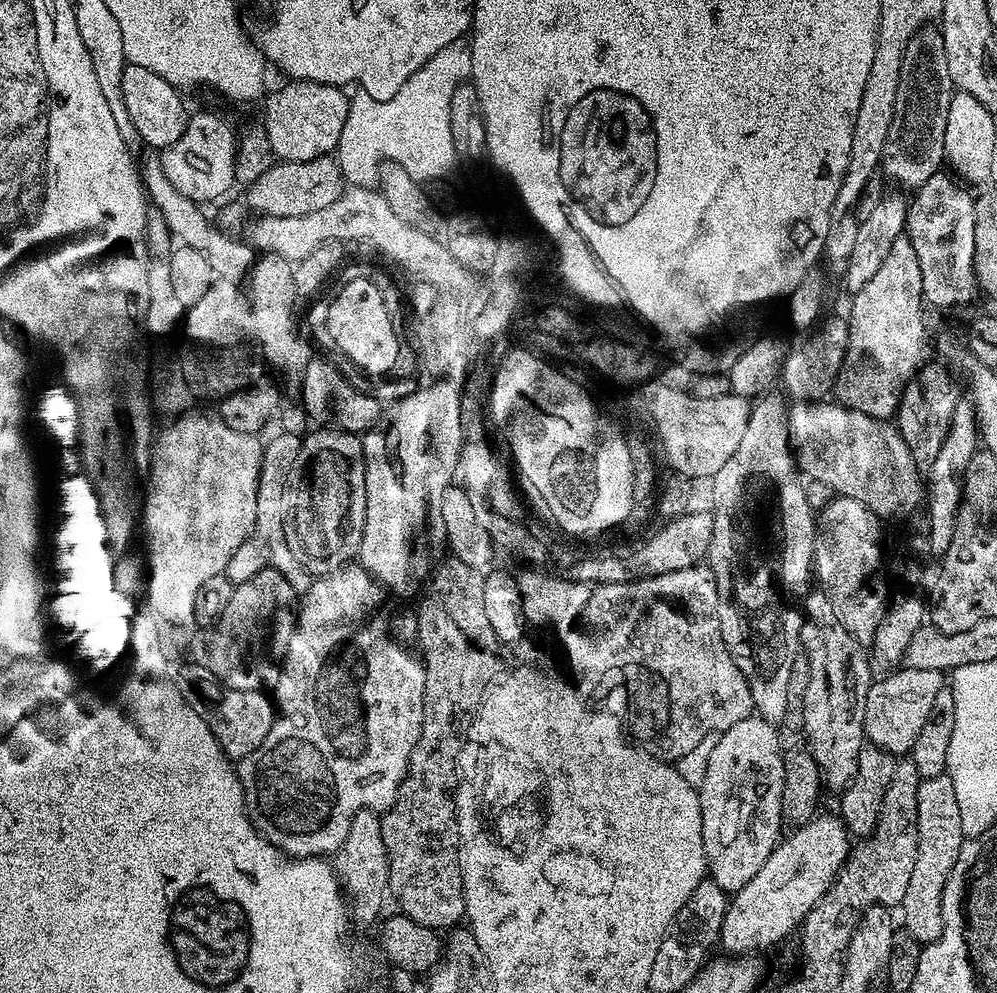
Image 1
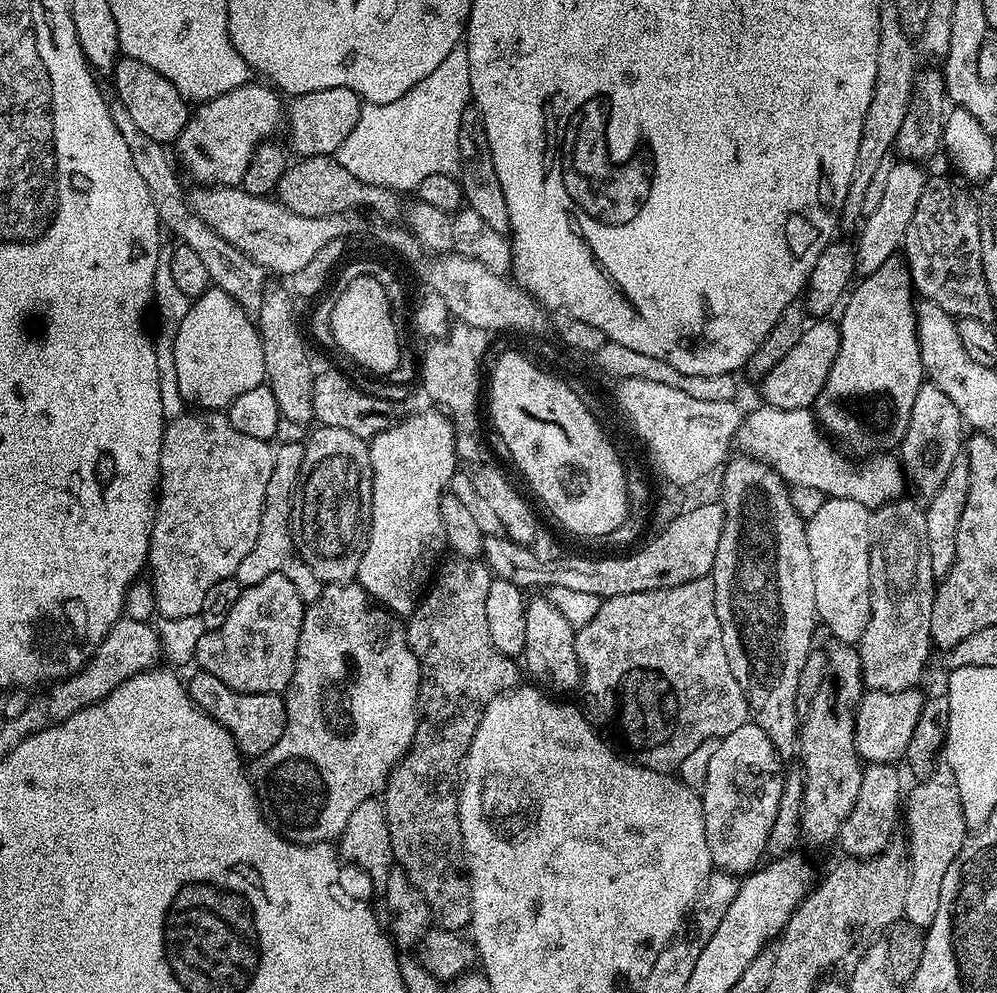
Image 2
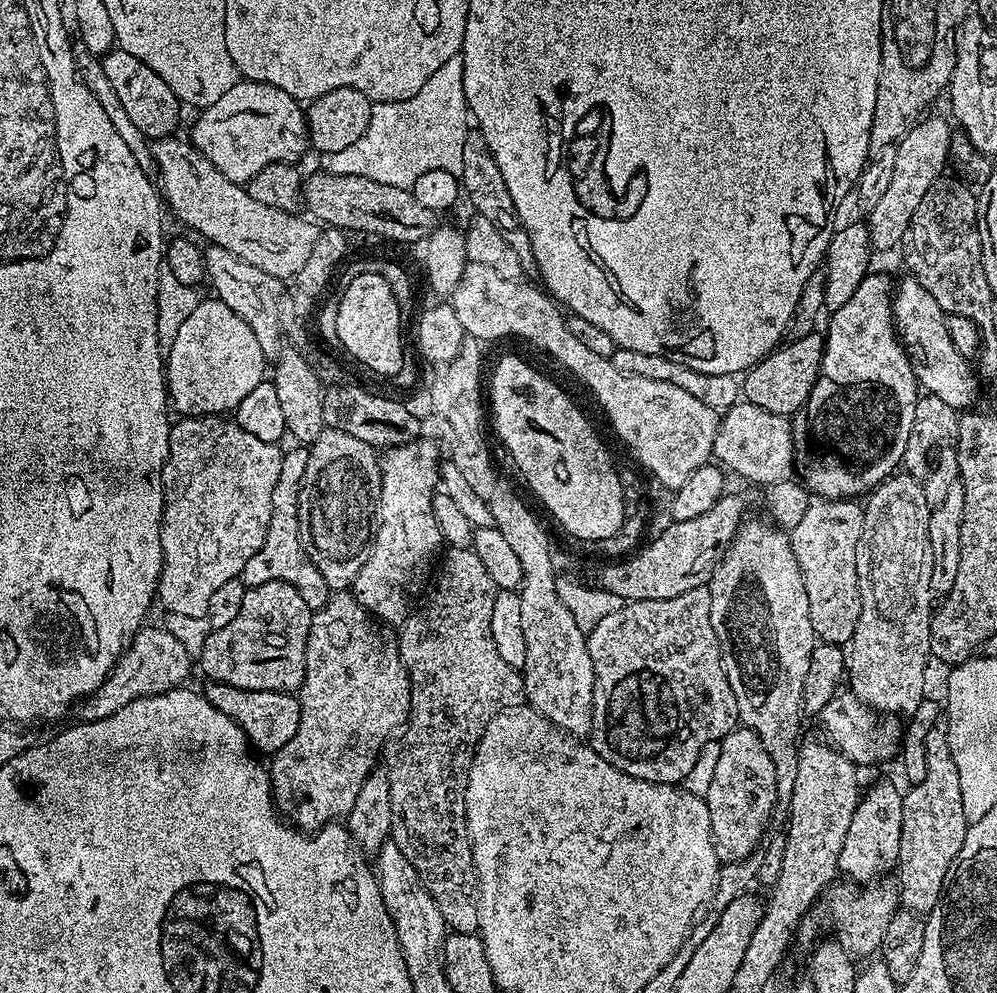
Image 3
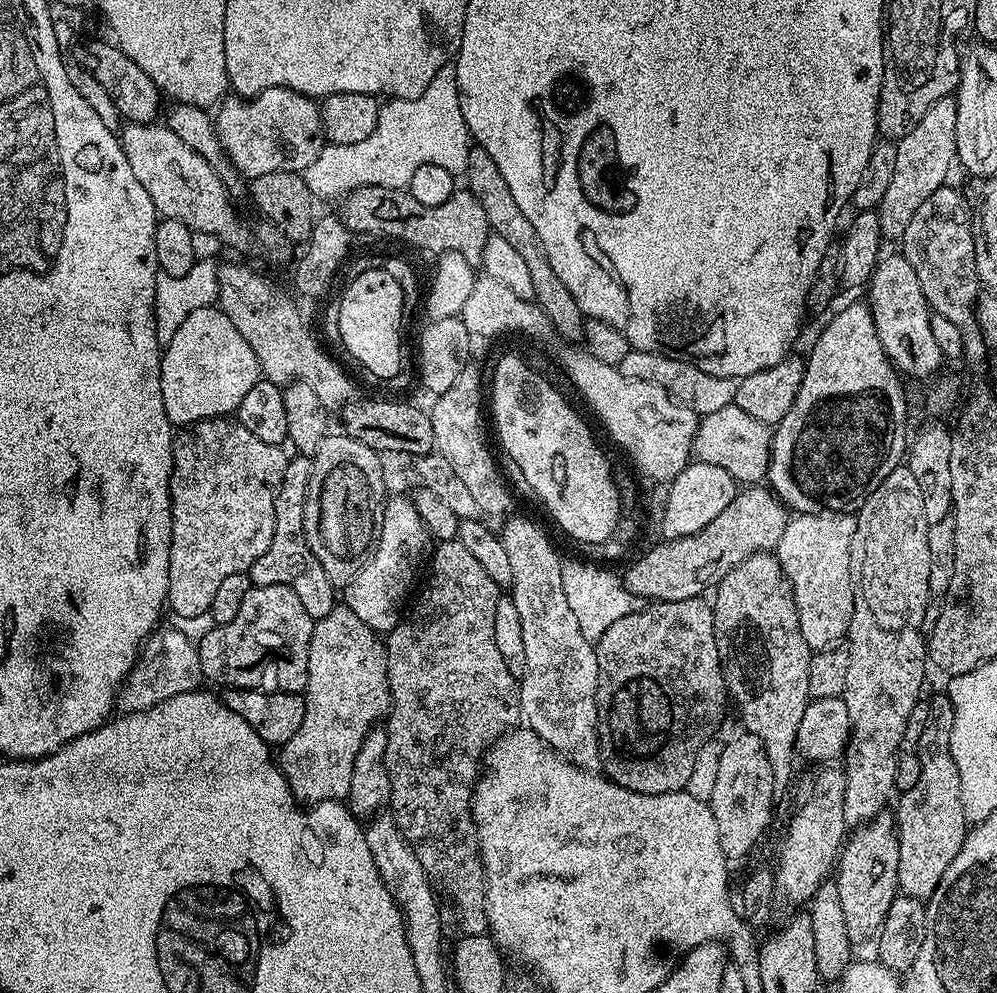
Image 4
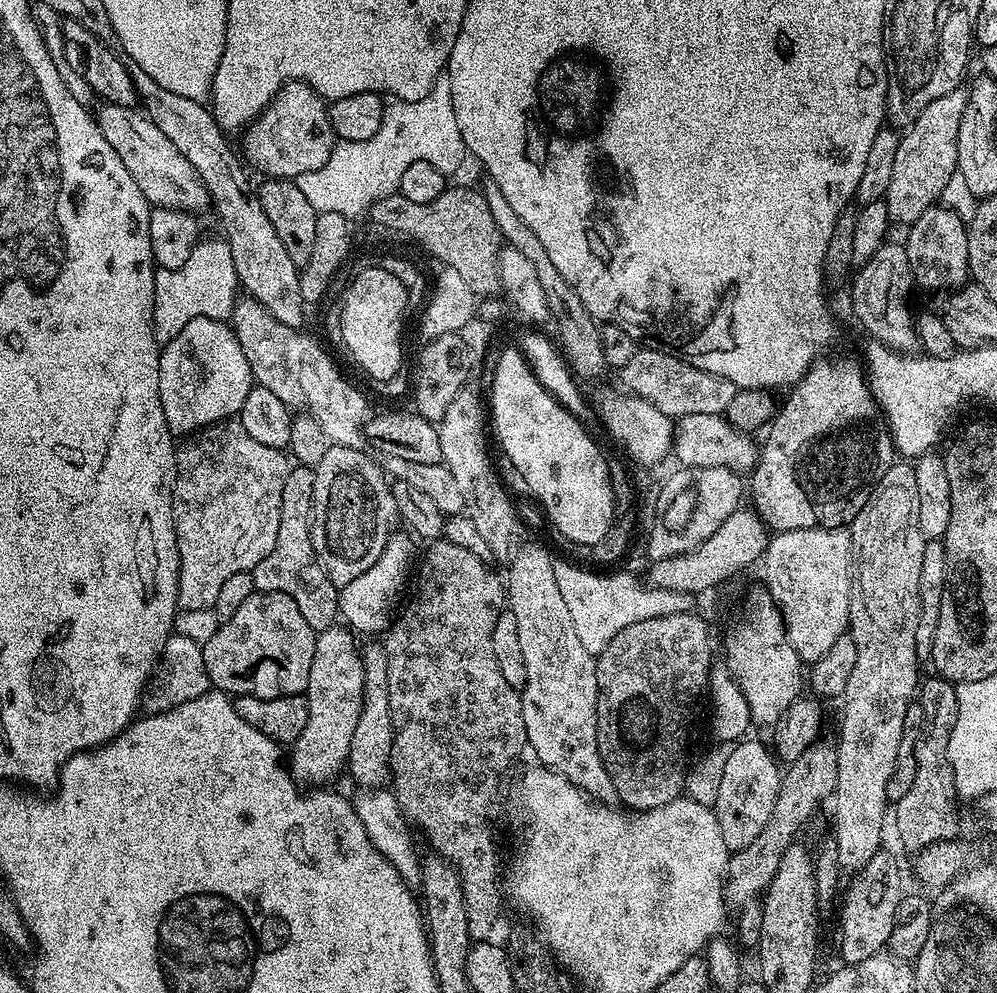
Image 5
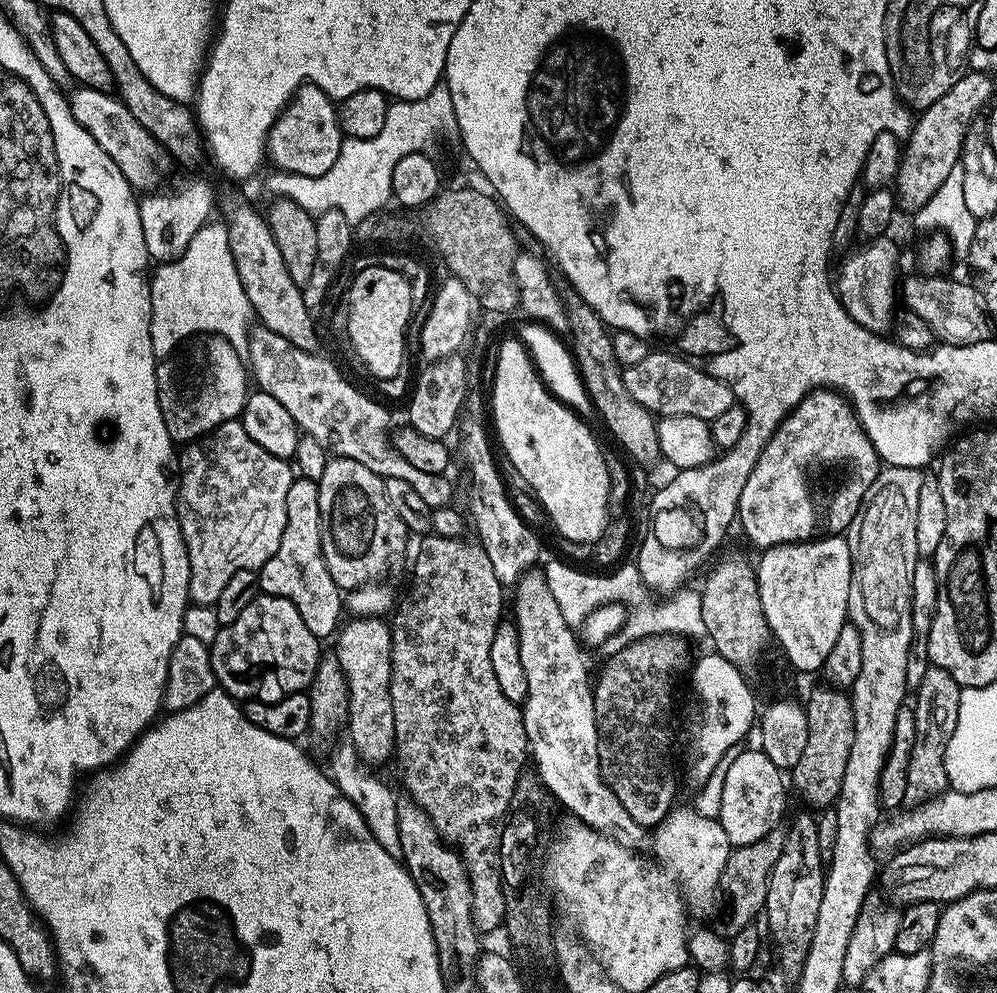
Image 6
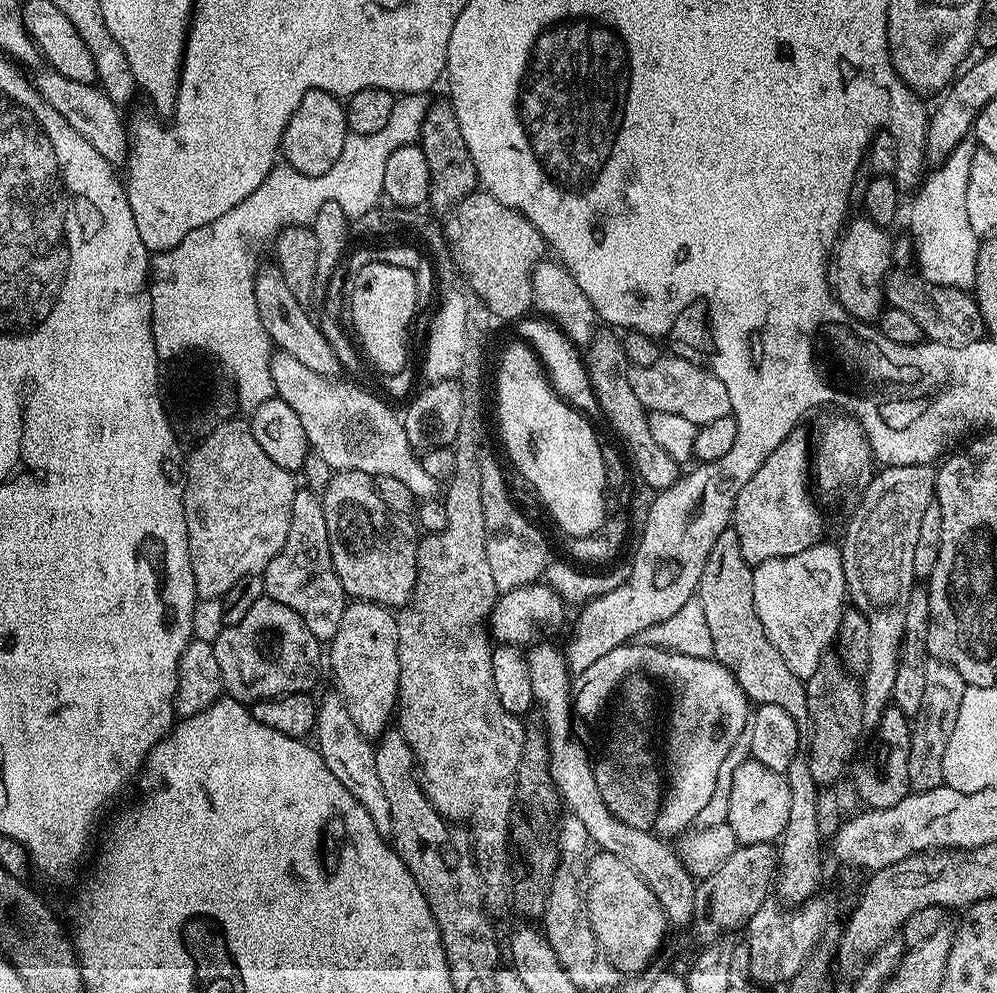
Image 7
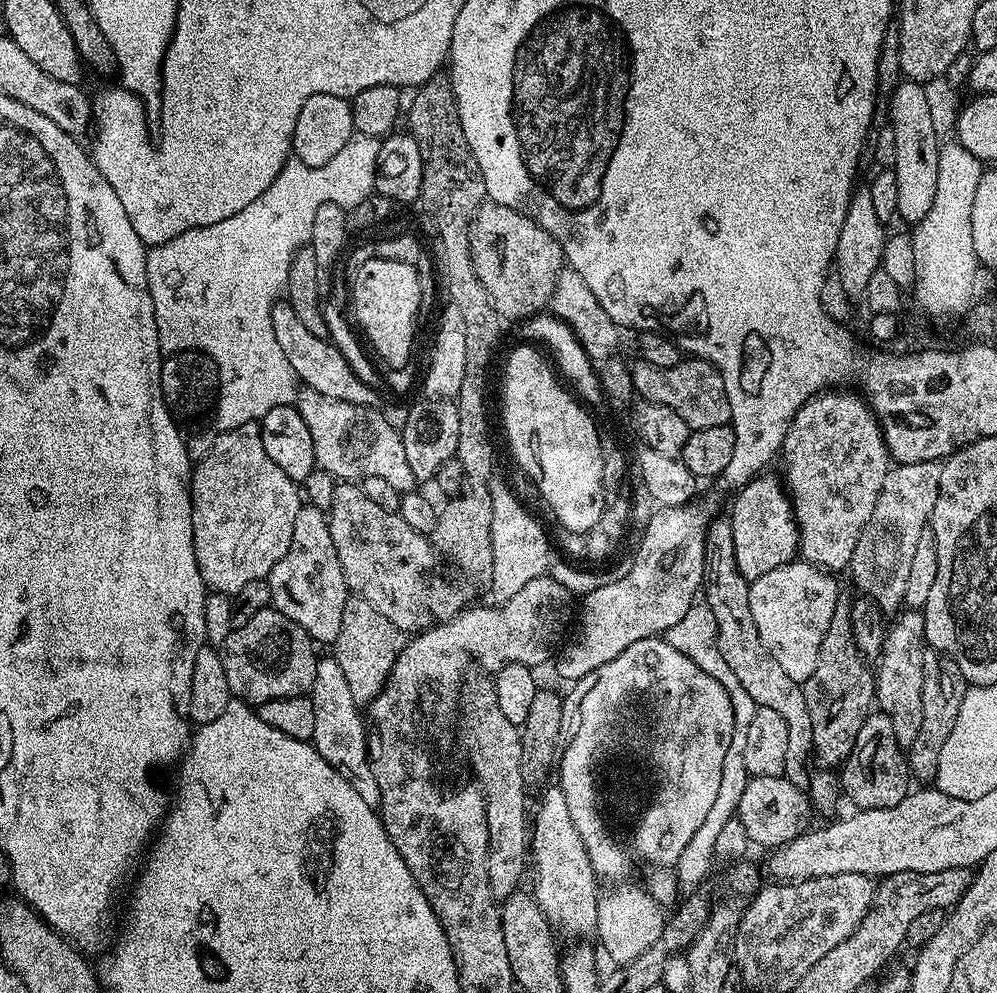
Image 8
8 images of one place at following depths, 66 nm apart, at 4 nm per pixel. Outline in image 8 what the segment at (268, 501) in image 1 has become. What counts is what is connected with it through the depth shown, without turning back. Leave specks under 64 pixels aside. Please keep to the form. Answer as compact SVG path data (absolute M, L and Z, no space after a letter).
M309 502L301 506L298 518L294 518L290 550L278 558L266 579L270 586L271 607L286 614L290 622L298 622L298 626L302 626L317 645L335 645L338 630L342 630L342 610L346 610L350 593L342 574L342 562L338 562L338 550L334 550L334 538L330 538L330 526L324 510Z

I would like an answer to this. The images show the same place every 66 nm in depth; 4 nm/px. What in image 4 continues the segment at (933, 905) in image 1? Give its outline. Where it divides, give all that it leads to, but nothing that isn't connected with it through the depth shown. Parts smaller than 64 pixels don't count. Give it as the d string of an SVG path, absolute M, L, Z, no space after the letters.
M940 694L928 704L928 725L922 730L922 738L918 738L916 753L920 763L918 782L914 786L903 789L895 801L894 823L898 838L898 882L899 891L905 896L927 902L938 890L950 862L958 858L958 850L962 850L962 842L970 831L970 822L962 806L962 782L958 778L958 762L954 762L954 754L950 746L950 738L954 730L954 706L947 694Z

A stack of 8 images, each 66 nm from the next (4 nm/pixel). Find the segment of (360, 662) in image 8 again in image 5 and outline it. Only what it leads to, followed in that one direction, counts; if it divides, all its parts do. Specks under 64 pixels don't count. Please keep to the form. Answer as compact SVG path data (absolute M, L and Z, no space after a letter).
M383 643L363 645L364 657L364 705L350 738L350 754L346 765L347 775L352 775L356 786L382 788L391 781L390 750L392 749L392 715L388 697L388 659Z

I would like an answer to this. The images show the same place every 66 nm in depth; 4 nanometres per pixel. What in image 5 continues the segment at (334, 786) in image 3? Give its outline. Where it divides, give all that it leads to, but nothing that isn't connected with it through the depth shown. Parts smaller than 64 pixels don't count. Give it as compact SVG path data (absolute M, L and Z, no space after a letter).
M333 626L326 629L325 632L319 633L316 637L316 649L314 650L314 666L310 666L310 682L308 683L307 698L308 698L308 717L306 718L306 730L302 730L302 734L298 734L298 738L290 745L290 752L292 752L292 760L290 756L290 771L292 779L296 781L297 785L305 786L304 784L312 784L308 786L328 786L332 779L335 778L339 772L345 771L348 763L348 755L350 754L350 738L354 734L354 726L358 726L358 718L360 711L364 705L364 657L358 651L358 644L356 648L357 637L353 635L347 627Z

